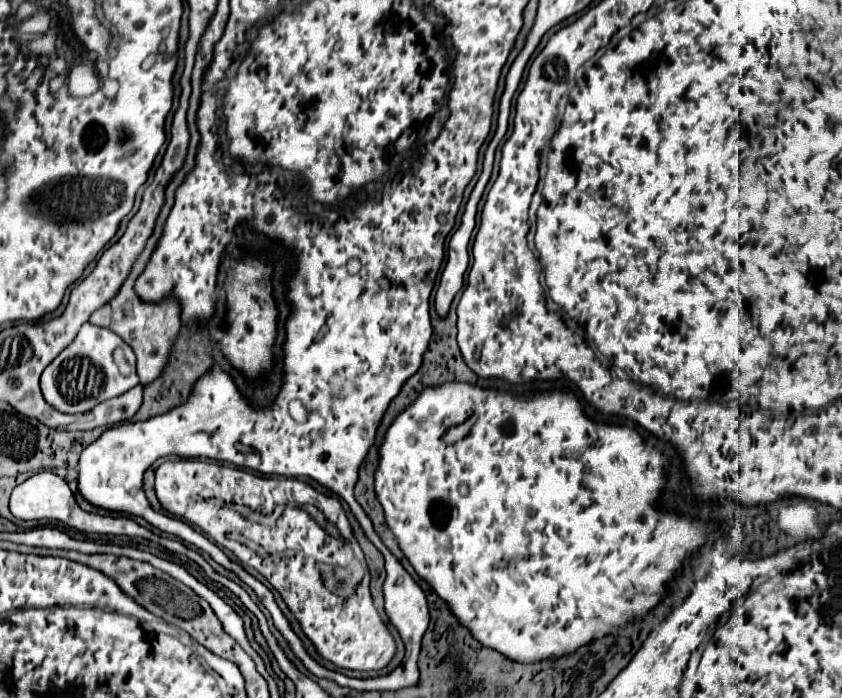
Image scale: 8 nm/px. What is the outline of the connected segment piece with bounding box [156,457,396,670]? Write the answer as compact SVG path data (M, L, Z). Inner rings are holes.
M176 457L174 460L166 460L164 464L160 464L160 468L156 470L156 496L158 496L160 504L162 504L170 514L182 516L182 518L188 520L190 524L198 526L198 528L200 528L200 530L202 530L210 540L214 540L220 548L230 550L230 552L232 552L240 562L244 562L244 564L256 568L262 576L266 576L266 578L270 580L270 584L272 584L272 586L282 594L284 602L286 602L288 608L294 612L294 616L298 618L298 622L300 622L304 634L314 642L314 646L316 646L316 650L318 650L318 654L320 654L322 658L330 660L332 664L336 664L336 666L340 666L340 668L348 668L348 670L378 670L378 668L384 668L384 666L390 662L390 658L394 656L394 650L396 650L396 646L394 646L394 638L392 638L392 634L388 632L386 624L382 624L382 618L378 616L378 612L374 610L373 600L370 593L370 574L366 570L365 557L360 546L358 546L358 542L356 542L356 538L354 538L352 526L350 526L350 522L348 522L348 518L346 518L346 510L342 508L342 504L340 504L340 500L338 500L336 496L322 494L322 492L318 492L316 488L312 488L310 484L306 484L306 482L302 482L302 480L296 480L296 478L270 478L270 476L256 476L256 474L250 474L250 472L244 472L244 470L238 470L238 468L232 468L232 466L229 465L218 464L217 461L201 460L198 458L188 458L188 460L186 460L182 457ZM352 559L358 559L360 561L362 572L365 570L365 574L360 584L358 584L354 596L350 596L350 598L340 598L338 594L326 590L326 584L324 584L324 580L322 580L322 574L320 574L318 562L320 562L320 560L332 560L332 562L338 564L338 566L346 566L346 564L348 564Z

